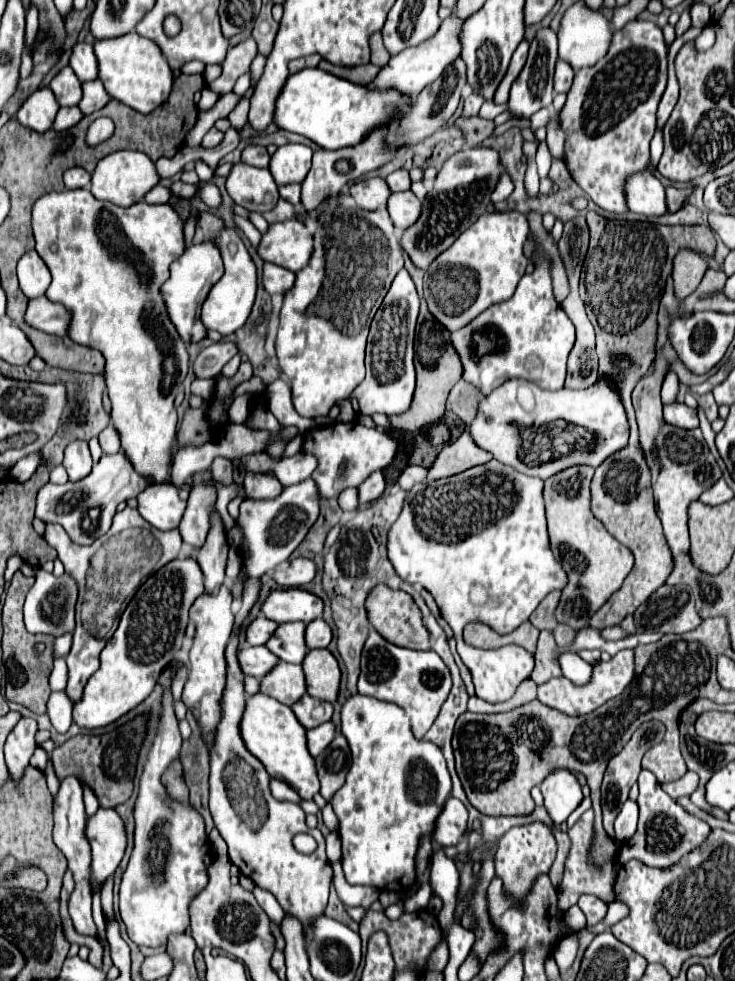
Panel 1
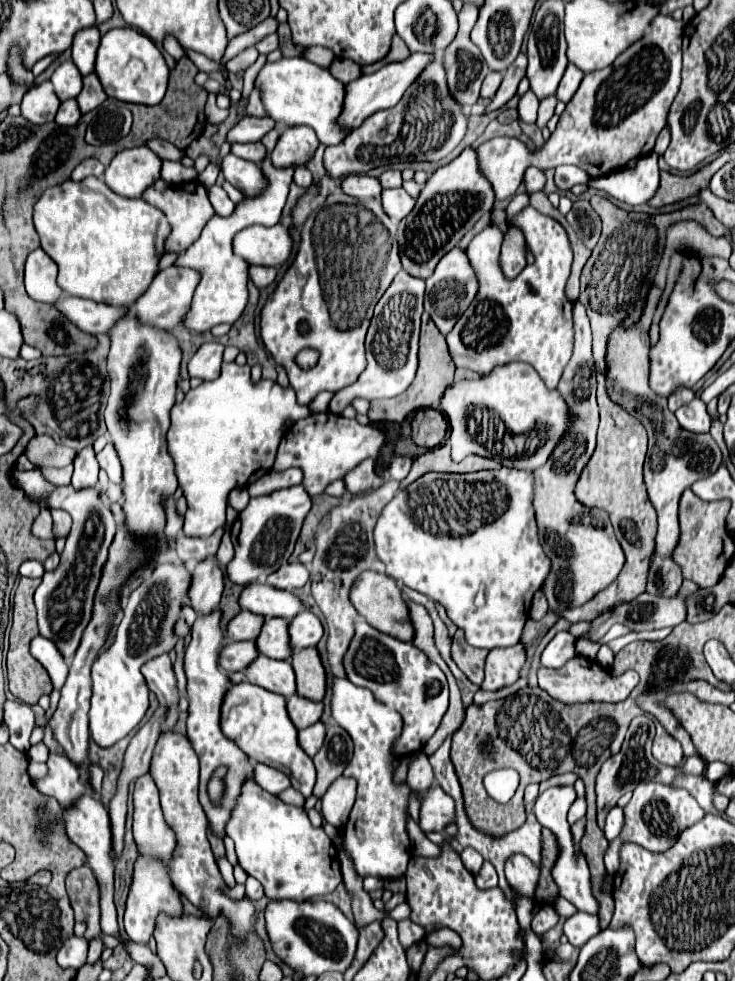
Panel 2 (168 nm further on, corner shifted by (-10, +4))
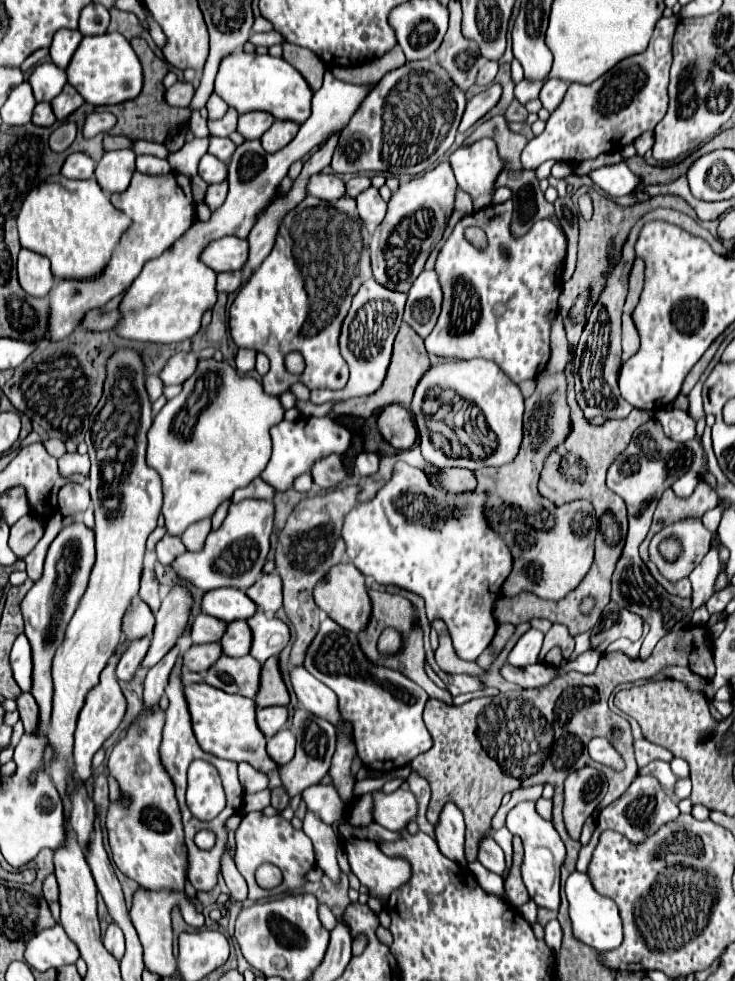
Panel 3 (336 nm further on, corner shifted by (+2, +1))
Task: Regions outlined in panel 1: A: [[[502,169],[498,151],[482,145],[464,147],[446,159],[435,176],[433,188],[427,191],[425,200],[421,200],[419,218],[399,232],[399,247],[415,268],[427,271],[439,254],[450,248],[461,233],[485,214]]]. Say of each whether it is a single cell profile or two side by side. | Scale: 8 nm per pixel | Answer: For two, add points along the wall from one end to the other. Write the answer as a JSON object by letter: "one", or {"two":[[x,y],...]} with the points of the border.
{"A":"one"}

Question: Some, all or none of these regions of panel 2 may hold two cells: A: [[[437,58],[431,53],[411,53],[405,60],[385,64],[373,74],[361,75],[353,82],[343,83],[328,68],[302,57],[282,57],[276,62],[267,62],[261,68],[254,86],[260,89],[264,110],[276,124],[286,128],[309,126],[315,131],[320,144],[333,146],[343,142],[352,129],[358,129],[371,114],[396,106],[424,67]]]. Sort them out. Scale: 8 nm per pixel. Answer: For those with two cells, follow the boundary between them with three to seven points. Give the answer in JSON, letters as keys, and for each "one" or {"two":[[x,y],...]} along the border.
{"A":{"two":[[346,83],[344,86],[342,112],[338,119],[351,129]]}}

